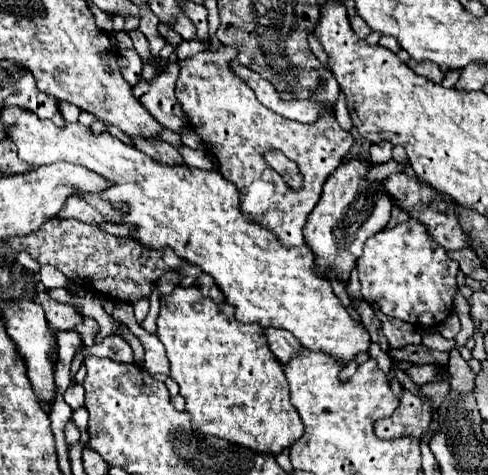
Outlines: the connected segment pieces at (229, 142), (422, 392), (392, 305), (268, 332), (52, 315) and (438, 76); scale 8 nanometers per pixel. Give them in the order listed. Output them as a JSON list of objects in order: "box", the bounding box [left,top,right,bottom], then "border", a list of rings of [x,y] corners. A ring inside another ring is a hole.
[{"box":[175,46,353,246],"border":[[[223,46],[219,52],[205,50],[181,60],[181,74],[175,90],[177,100],[189,116],[191,128],[215,156],[219,172],[237,186],[243,216],[271,230],[283,246],[301,246],[301,230],[307,216],[317,206],[325,180],[347,158],[353,138],[337,124],[335,116],[323,116],[313,124],[301,124],[265,108],[255,92],[241,78],[233,76],[229,62],[235,58],[235,48]],[[271,150],[281,150],[297,164],[303,174],[303,186],[299,190],[287,186],[281,174],[267,164],[263,154]]]},{"box":[375,376,449,438],"border":[[[443,376],[435,382],[423,384],[417,390],[417,394],[403,392],[399,408],[387,420],[379,420],[379,424],[375,426],[375,434],[379,438],[395,438],[395,436],[421,438],[421,434],[429,428],[433,412],[441,406],[447,394],[449,380],[443,380]]]},{"box":[357,218,459,328],"border":[[[413,218],[371,236],[357,260],[357,272],[363,298],[375,302],[385,316],[405,320],[413,326],[431,328],[439,326],[451,314],[459,264],[455,264],[445,248],[435,244],[435,240],[427,236],[427,230]]]},{"box":[263,328,299,364],"border":[[[263,328],[263,336],[269,342],[271,352],[277,356],[279,362],[287,364],[287,360],[297,354],[299,350],[299,340],[295,340],[295,336],[291,336],[291,332],[287,330],[279,330],[279,328]]]},{"box":[41,296,83,336],"border":[[[41,296],[41,306],[45,310],[45,318],[47,318],[47,324],[53,336],[57,336],[59,330],[73,330],[77,324],[83,322],[81,314],[75,312],[73,306],[59,304],[49,296]]]},{"box":[413,62,445,82],"border":[[[419,62],[419,64],[421,66],[413,66],[413,70],[419,72],[419,74],[423,74],[423,76],[427,76],[427,78],[431,78],[433,82],[441,82],[445,78],[445,72],[441,72],[439,66],[435,66],[431,62]]]}]

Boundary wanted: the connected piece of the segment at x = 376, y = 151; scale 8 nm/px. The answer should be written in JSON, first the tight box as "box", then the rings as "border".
{"box":[371,142,393,164],"border":[[[389,142],[373,144],[373,146],[371,146],[371,162],[373,162],[373,164],[379,164],[379,162],[391,160],[391,150],[393,150],[393,146],[391,146]]]}

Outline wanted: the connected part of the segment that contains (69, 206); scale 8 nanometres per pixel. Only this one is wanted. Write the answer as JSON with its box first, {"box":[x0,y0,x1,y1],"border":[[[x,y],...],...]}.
{"box":[57,196,107,224],"border":[[[69,196],[63,210],[57,214],[57,218],[75,218],[79,222],[85,224],[99,224],[99,222],[107,222],[103,220],[103,216],[99,216],[99,212],[95,212],[95,208],[91,208],[85,200],[79,200],[77,196]]]}

